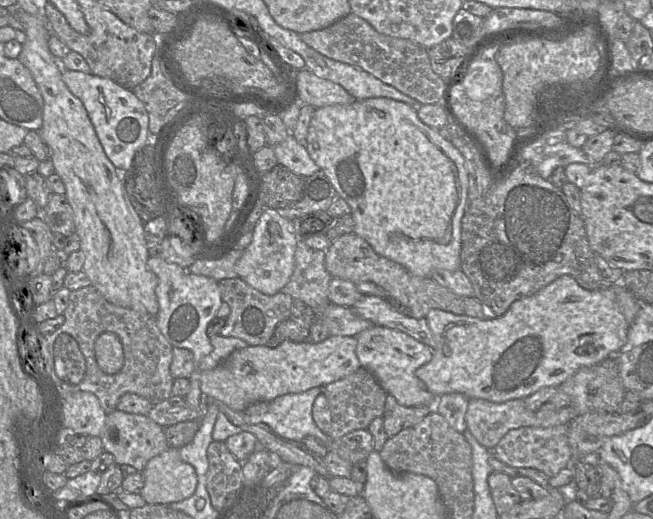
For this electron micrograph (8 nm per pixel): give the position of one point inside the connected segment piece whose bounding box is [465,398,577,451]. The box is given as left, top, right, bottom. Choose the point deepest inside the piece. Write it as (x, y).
(488, 422)

